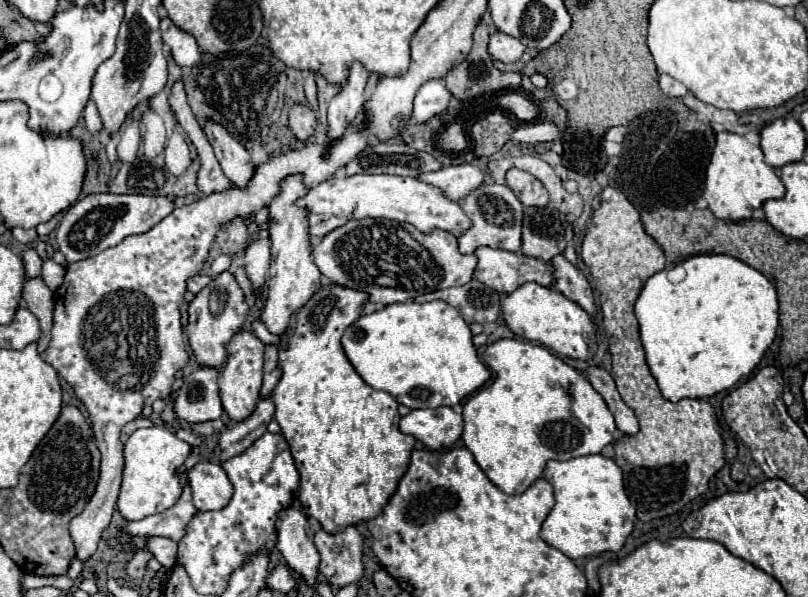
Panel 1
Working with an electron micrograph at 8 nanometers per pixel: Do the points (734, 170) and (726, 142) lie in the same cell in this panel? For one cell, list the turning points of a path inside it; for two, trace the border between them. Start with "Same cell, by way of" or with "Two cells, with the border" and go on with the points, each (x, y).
Same cell, by way of (730, 156)

